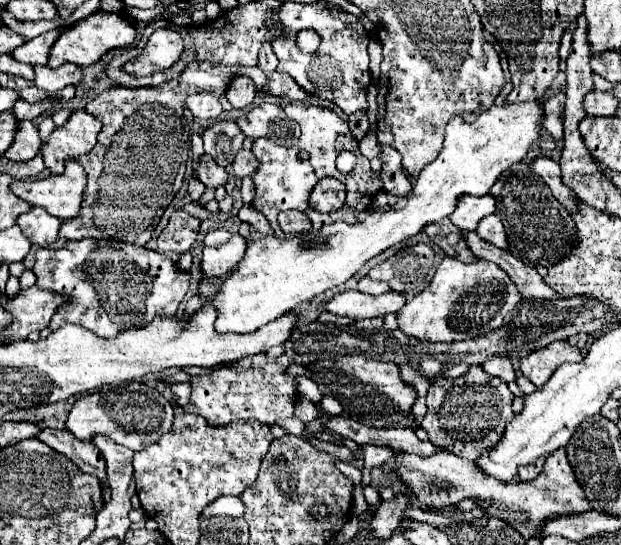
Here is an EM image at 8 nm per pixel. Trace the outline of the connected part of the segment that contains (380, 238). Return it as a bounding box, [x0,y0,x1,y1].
[204,103,544,333]

